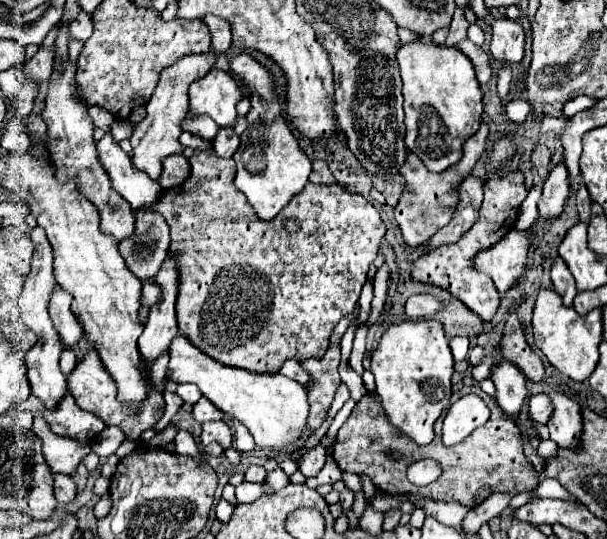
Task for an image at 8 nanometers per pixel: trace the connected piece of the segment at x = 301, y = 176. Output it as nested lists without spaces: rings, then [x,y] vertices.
[[[240,53],[238,57],[234,57],[230,61],[230,71],[238,75],[238,79],[242,79],[252,103],[246,115],[248,127],[240,135],[242,141],[234,155],[234,161],[238,165],[234,183],[236,189],[246,195],[256,215],[264,221],[270,221],[292,199],[292,195],[304,189],[304,185],[308,183],[308,175],[312,173],[312,161],[304,153],[304,149],[298,143],[298,137],[292,133],[292,127],[288,125],[290,121],[286,119],[280,95],[274,89],[272,73],[248,53]]]

